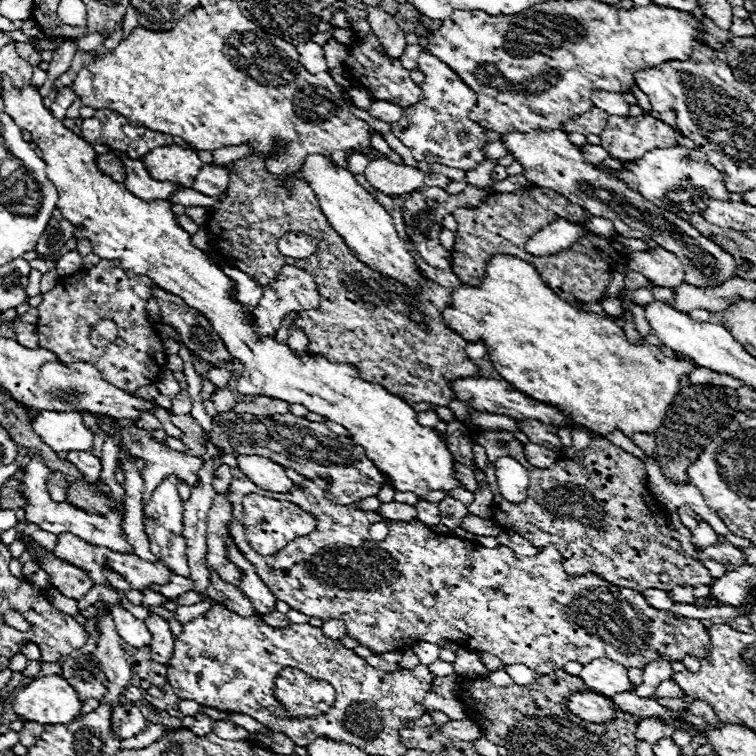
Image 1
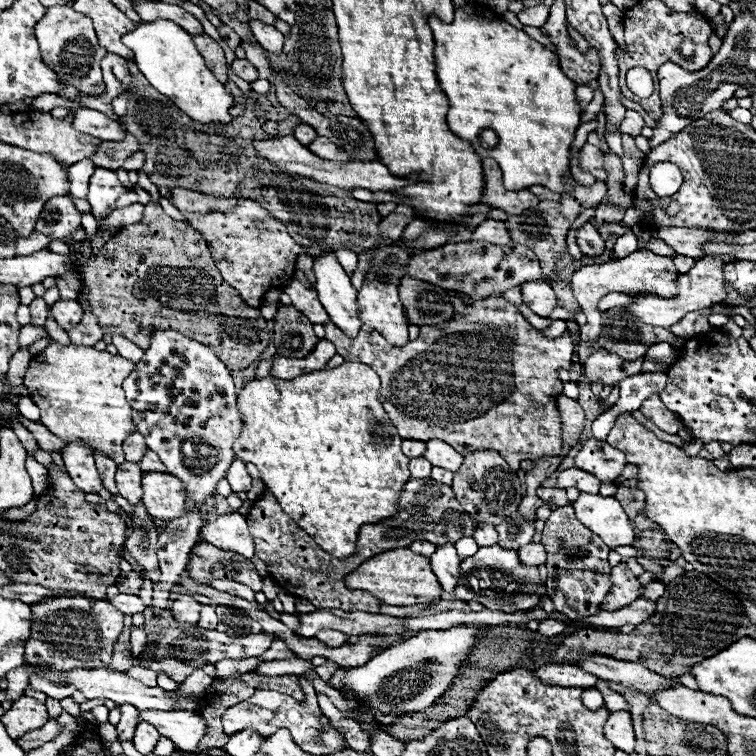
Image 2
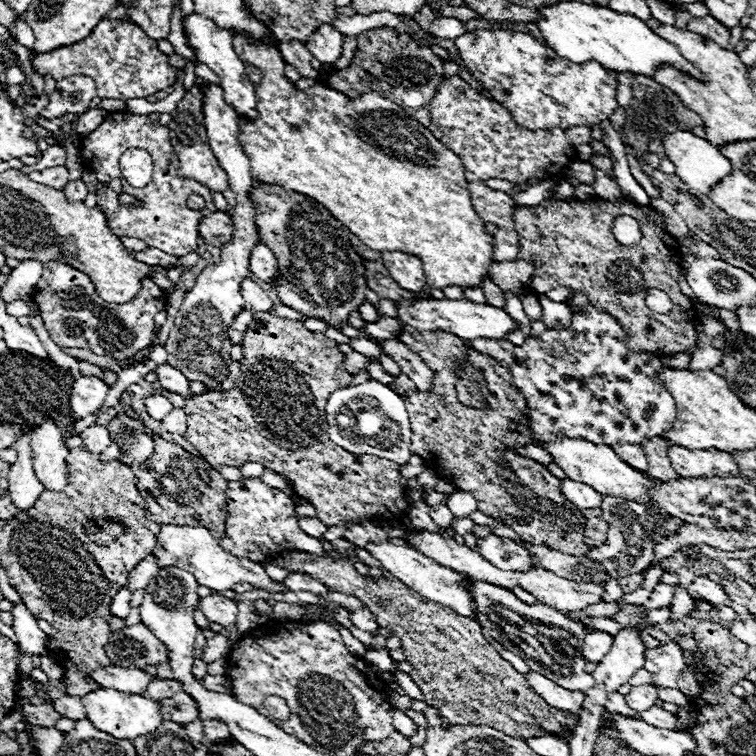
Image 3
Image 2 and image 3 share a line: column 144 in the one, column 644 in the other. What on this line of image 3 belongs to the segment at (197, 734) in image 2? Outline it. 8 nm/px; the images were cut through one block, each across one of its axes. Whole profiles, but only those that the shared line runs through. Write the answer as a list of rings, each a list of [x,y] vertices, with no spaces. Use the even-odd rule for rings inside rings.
[[[660,706],[648,708],[646,712],[640,714],[640,718],[642,718],[646,724],[652,724],[654,728],[666,728],[666,730],[674,730],[674,728],[676,728],[676,718],[674,718],[674,714],[662,710]]]

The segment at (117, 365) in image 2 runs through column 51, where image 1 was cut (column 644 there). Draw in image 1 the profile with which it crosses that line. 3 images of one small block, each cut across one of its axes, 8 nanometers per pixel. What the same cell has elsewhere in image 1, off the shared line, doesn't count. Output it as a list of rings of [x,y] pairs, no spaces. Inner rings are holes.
[[[492,256],[488,260],[480,286],[460,284],[450,294],[452,304],[442,310],[442,318],[466,342],[484,342],[494,370],[526,396],[554,406],[572,416],[576,424],[590,428],[594,434],[608,434],[620,428],[628,438],[634,432],[654,434],[664,420],[668,406],[680,392],[682,378],[692,372],[694,364],[684,358],[666,356],[650,344],[634,346],[626,340],[624,330],[610,318],[580,312],[560,300],[540,278],[536,268],[514,256]]]

